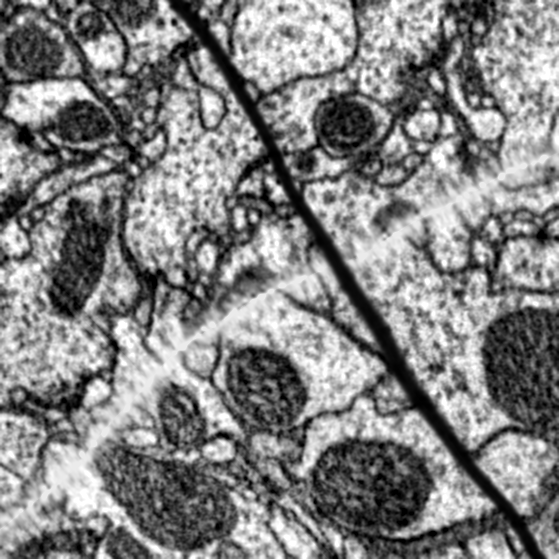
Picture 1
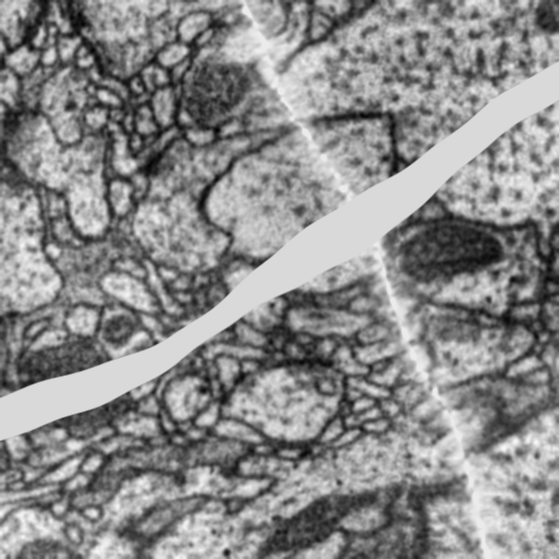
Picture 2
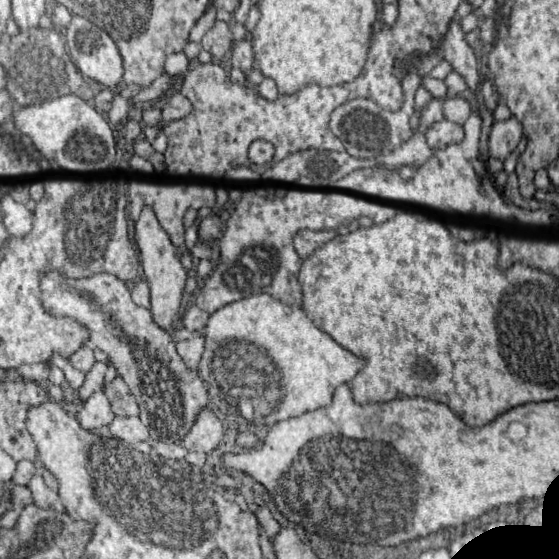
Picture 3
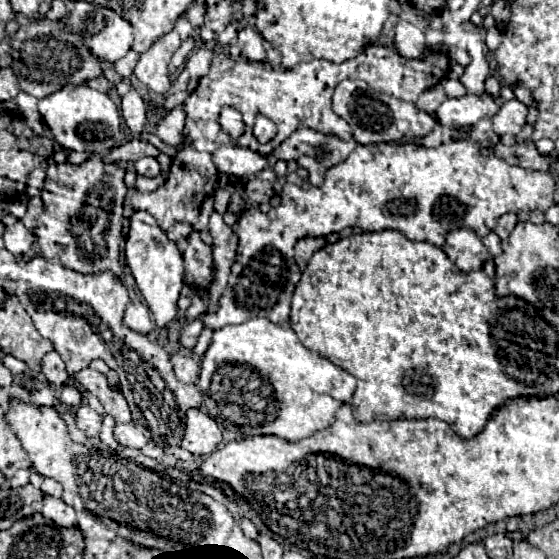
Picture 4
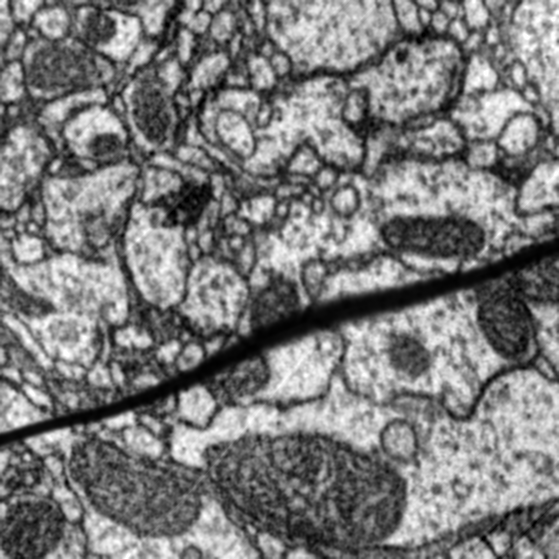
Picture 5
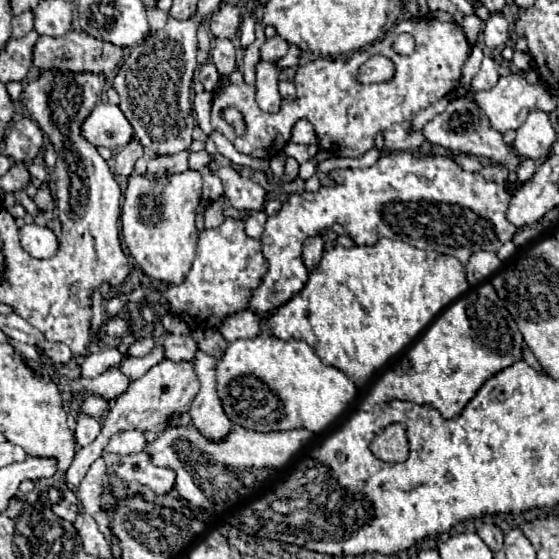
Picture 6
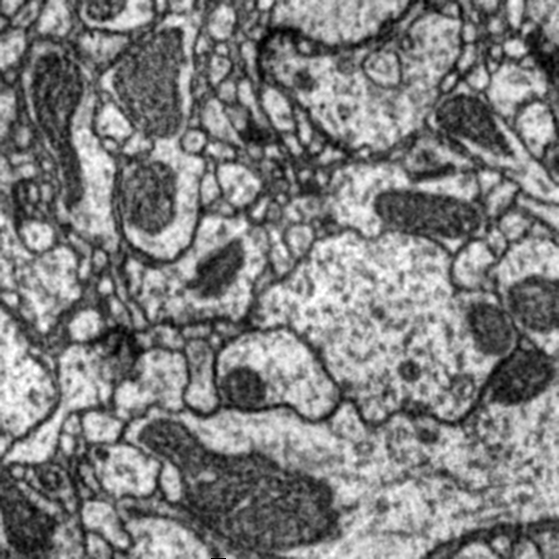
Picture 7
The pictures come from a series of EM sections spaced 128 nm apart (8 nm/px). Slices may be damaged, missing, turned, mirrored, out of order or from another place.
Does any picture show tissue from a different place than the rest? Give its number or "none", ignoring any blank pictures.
2

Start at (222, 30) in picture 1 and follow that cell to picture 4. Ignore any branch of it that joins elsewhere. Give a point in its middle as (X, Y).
(251, 43)

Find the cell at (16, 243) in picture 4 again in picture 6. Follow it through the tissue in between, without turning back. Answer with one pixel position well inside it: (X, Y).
(41, 243)

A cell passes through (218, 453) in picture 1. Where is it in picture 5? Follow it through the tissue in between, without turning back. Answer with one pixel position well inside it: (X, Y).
(197, 404)

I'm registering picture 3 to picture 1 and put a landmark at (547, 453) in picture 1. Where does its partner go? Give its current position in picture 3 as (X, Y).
(557, 432)

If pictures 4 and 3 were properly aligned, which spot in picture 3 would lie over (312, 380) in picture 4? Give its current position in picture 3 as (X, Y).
(314, 357)

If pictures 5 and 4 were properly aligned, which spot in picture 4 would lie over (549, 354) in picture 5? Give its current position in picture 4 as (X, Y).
(553, 369)

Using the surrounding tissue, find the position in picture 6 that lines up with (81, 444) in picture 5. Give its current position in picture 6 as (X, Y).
(96, 471)

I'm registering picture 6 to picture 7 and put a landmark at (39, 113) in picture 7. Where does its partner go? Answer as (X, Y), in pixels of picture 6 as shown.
(42, 116)

